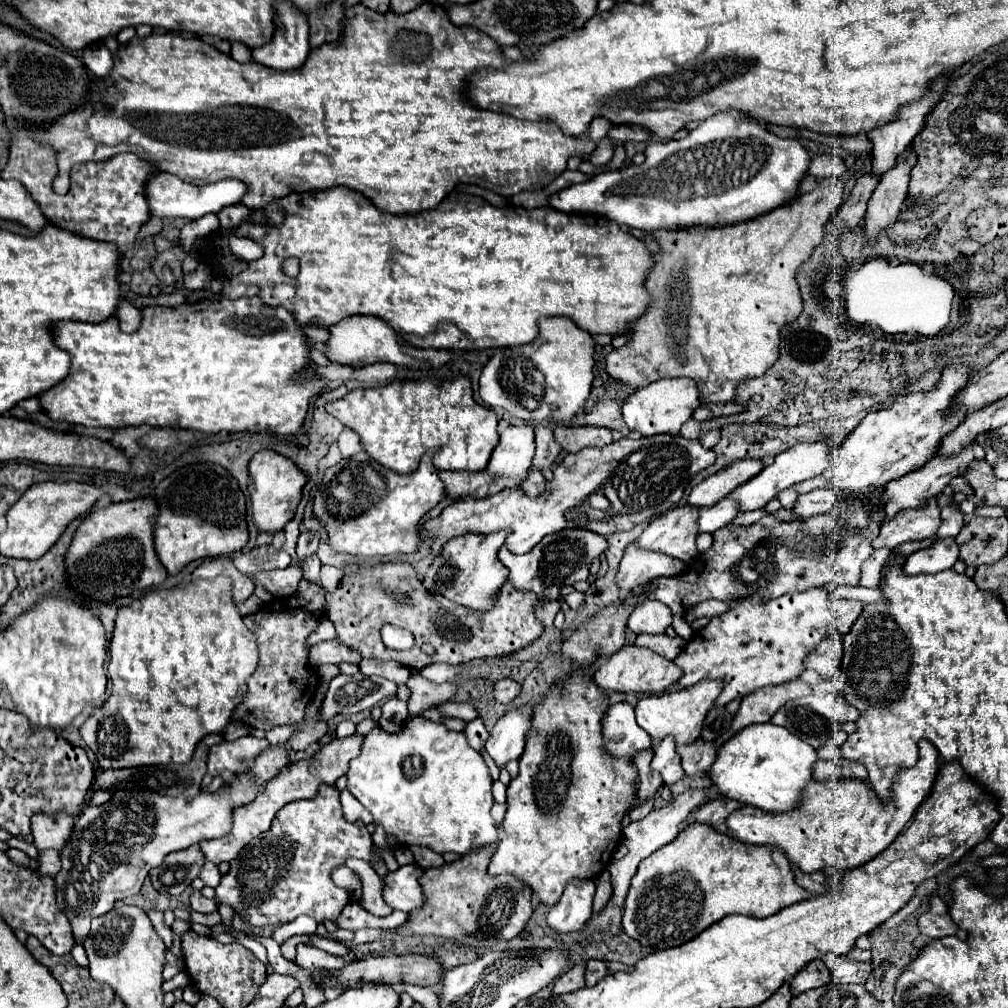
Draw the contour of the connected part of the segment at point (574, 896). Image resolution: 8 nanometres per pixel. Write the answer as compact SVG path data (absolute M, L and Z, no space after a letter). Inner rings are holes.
M573 879L563 891L561 901L549 909L547 925L557 933L579 931L591 917L595 883L591 879Z

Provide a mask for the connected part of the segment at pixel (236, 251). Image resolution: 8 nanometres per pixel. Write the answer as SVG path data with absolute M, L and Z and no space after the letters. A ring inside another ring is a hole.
M231 235L231 239L227 239L229 249L235 257L239 257L241 261L255 261L263 255L263 245L255 243L249 237L239 237L239 235Z

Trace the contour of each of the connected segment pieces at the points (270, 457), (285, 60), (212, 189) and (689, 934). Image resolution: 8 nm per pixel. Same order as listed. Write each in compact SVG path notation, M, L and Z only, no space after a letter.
M257 451L249 463L249 495L253 523L259 533L279 533L293 519L295 509L301 501L301 491L307 481L307 475L299 467L291 465L289 459L275 451Z
M277 1L275 10L275 35L271 43L251 49L253 61L273 69L297 69L311 51L307 16L289 1Z
M159 173L147 185L147 201L151 203L151 215L155 217L187 217L197 219L207 213L219 213L225 207L237 205L247 195L247 185L239 179L223 179L211 185L193 185L181 181L177 175Z
M691 823L677 835L675 841L667 843L667 847L661 847L641 861L635 879L631 881L631 891L625 899L623 929L643 947L659 951L679 947L695 939L725 915L775 915L793 903L801 903L813 897L813 893L807 893L793 881L793 871L787 863L787 857L781 851L775 851L775 847L743 847L743 843L735 843L735 839L729 835L719 835L707 825Z

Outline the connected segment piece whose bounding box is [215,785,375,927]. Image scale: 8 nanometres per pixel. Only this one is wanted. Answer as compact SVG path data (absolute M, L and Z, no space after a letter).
M321 785L313 799L287 803L273 819L273 827L241 849L237 861L231 861L229 871L221 877L221 883L215 889L217 901L221 905L231 905L237 911L237 915L251 927L277 927L297 919L299 915L309 915L317 923L323 923L327 919L337 921L351 897L347 889L337 887L331 881L331 871L343 867L349 857L363 859L365 863L373 865L373 839L363 823L347 823L343 819L339 789L335 785Z

